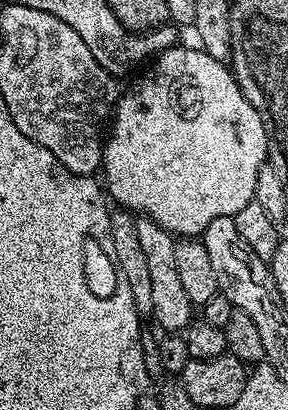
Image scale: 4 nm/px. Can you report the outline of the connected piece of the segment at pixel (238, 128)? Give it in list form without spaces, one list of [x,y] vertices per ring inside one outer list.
[[[177,44],[156,55],[152,64],[153,78],[144,78],[141,80],[140,86],[126,91],[125,94],[123,91],[119,95],[114,107],[114,117],[111,119],[110,129],[107,131],[104,143],[104,160],[102,163],[104,178],[102,177],[102,182],[106,187],[107,197],[117,207],[153,218],[155,222],[162,224],[162,228],[169,230],[173,236],[194,238],[203,235],[204,229],[210,224],[210,220],[218,220],[218,216],[234,216],[238,212],[242,212],[242,208],[246,208],[246,204],[250,204],[255,199],[258,172],[268,162],[266,128],[262,124],[258,112],[254,112],[254,104],[250,104],[250,100],[246,100],[246,96],[242,96],[231,69],[218,60],[214,60],[214,56],[210,56],[205,50],[199,48],[191,50],[188,46]]]

